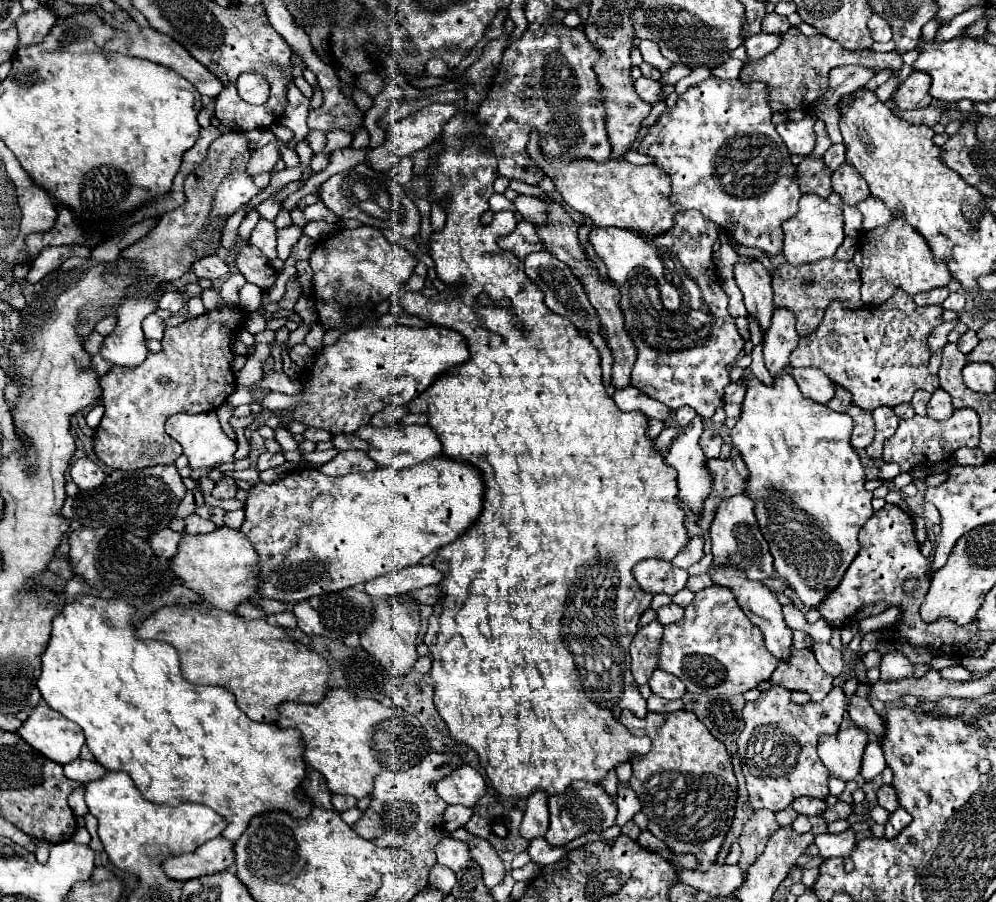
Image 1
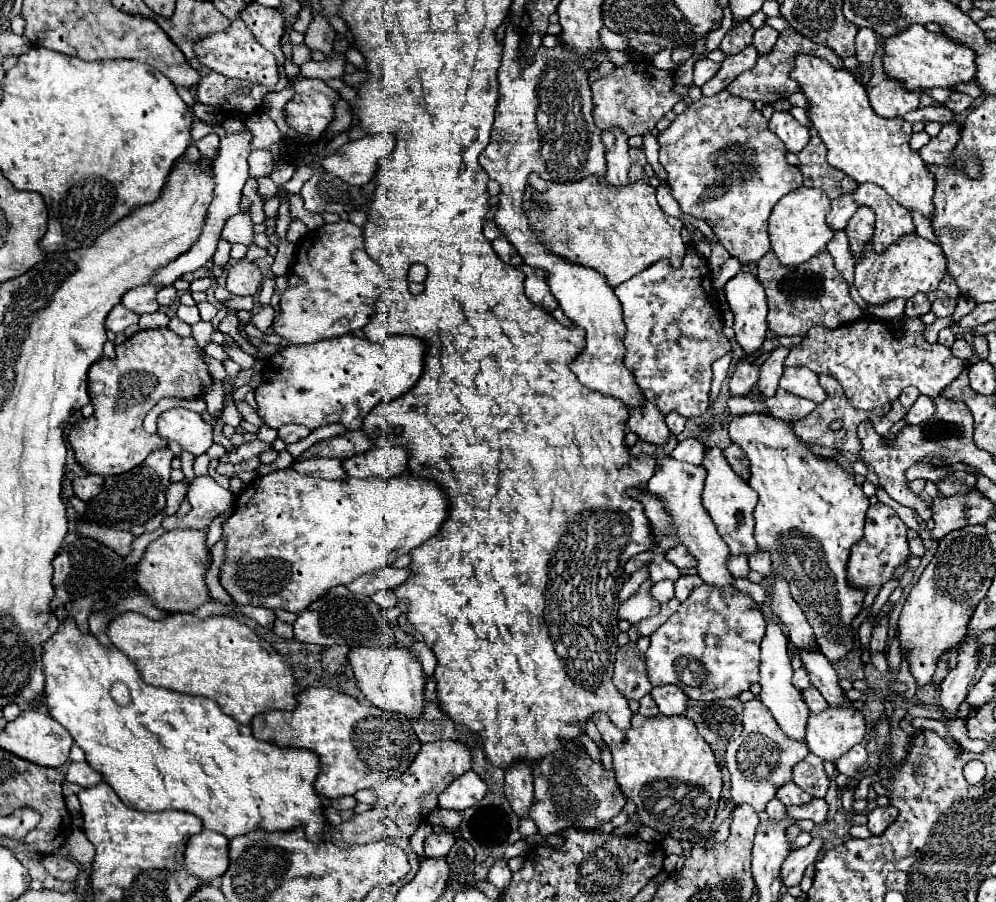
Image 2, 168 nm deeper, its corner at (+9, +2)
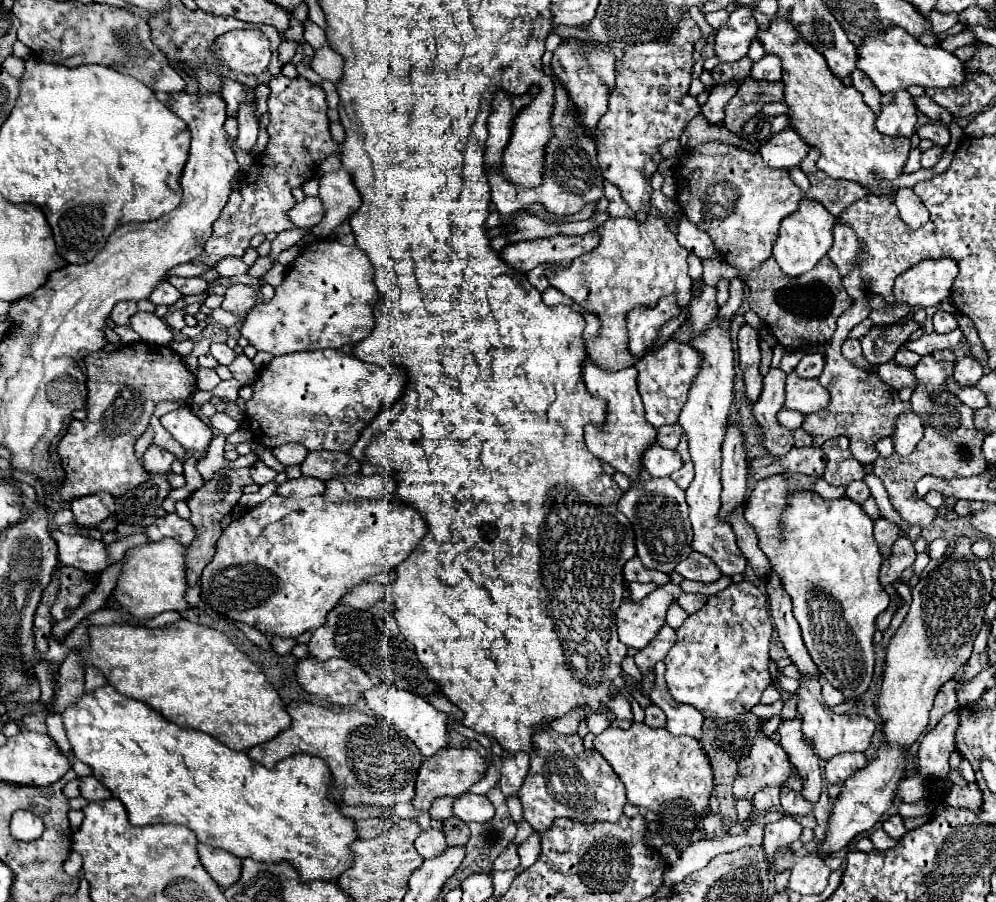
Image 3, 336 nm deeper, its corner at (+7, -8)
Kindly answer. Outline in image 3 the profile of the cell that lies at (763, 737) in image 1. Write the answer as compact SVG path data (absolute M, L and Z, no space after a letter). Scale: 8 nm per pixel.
M760 720L760 730L754 738L752 750L748 756L740 758L738 774L732 784L732 792L736 800L750 800L758 790L768 786L784 786L790 776L792 764L772 736L766 736L762 726L768 720Z

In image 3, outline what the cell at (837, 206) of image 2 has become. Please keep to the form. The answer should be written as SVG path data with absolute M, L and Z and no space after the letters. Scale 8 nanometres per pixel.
M838 222L834 226L834 244L828 252L830 260L838 266L840 270L840 276L844 276L846 272L852 270L852 262L856 258L856 250L858 250L858 238L856 234L852 232L852 228L848 224L842 224Z

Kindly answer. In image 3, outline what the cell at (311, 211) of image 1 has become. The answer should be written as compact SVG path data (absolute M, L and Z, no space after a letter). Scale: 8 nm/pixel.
M286 76L270 80L270 142L264 154L260 154L250 170L242 176L240 190L232 192L226 208L214 222L214 232L206 242L204 254L198 258L198 262L216 266L226 256L242 256L244 250L250 246L252 236L256 234L284 232L296 228L288 218L288 210L292 210L292 206L296 204L290 190L310 180L316 172L318 162L340 150L340 146L330 136L330 120L326 112L326 94L318 84L312 84L302 76L298 76L296 80L290 80Z

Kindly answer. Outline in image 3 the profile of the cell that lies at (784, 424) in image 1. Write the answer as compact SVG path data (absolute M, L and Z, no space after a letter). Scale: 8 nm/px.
M776 474L756 482L746 502L744 518L756 530L764 554L768 554L774 572L792 598L792 612L802 628L804 644L814 664L834 688L844 692L846 698L858 698L862 692L868 690L874 674L874 620L890 604L888 594L878 582L882 556L872 536L870 516L862 510L860 504L852 502L846 496L828 500L812 490L790 486L784 474Z

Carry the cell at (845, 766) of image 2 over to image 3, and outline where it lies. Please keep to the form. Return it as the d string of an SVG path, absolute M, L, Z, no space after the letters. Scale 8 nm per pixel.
M838 754L832 760L826 762L826 780L830 784L844 784L854 772L862 770L866 766L866 756L864 754Z

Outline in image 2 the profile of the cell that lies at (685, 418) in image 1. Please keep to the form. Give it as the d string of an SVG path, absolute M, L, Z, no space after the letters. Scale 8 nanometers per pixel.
M670 412L664 420L666 420L666 426L670 428L672 434L680 434L680 432L684 430L684 422L686 422L684 416L680 416L680 414L676 414L676 412Z

